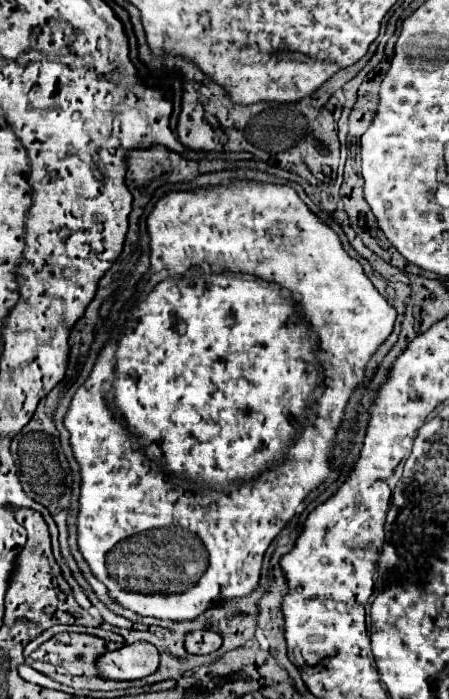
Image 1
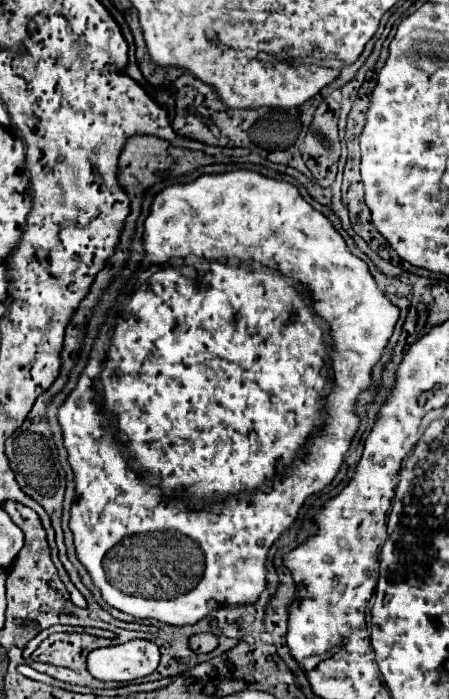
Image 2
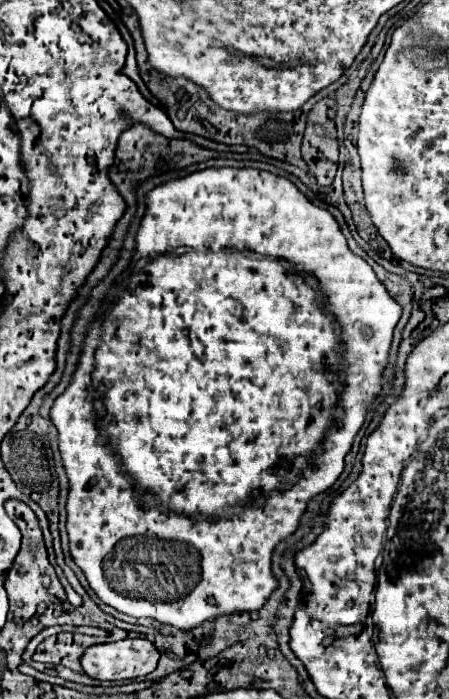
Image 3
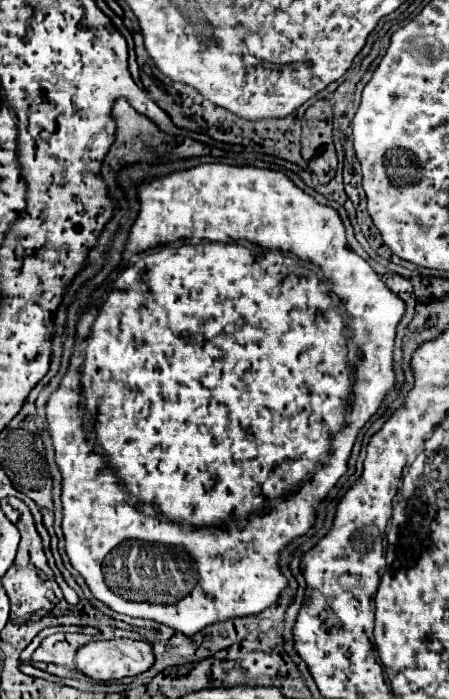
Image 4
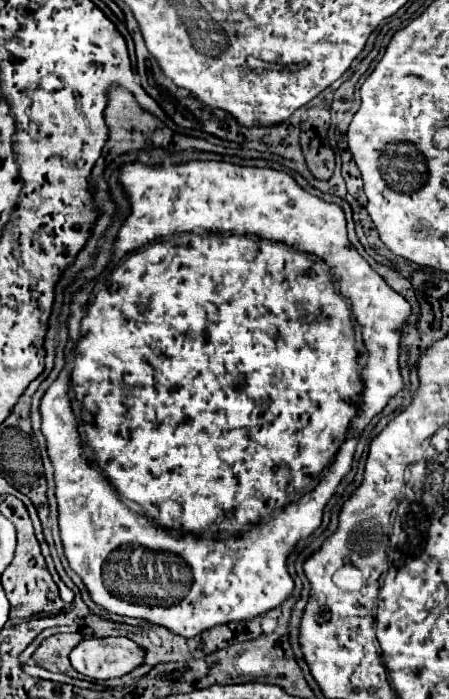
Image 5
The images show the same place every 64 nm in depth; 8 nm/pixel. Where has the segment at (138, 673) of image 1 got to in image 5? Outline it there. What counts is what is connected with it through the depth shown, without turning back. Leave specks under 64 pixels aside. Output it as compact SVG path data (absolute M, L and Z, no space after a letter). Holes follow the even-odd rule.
M88 636L72 650L70 662L80 674L92 680L108 680L142 666L144 654L146 650L128 638Z

